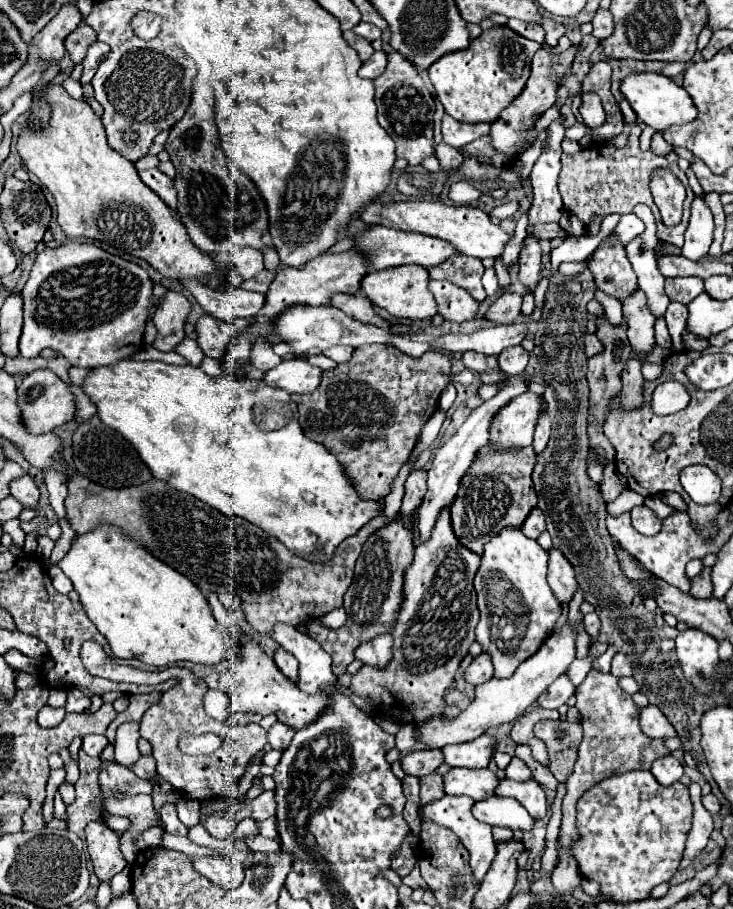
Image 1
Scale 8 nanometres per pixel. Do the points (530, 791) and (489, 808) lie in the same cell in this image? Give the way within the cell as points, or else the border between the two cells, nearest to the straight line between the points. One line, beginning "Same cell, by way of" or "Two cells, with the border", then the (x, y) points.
Two cells, with the border (495, 794), (513, 797), (535, 820)

